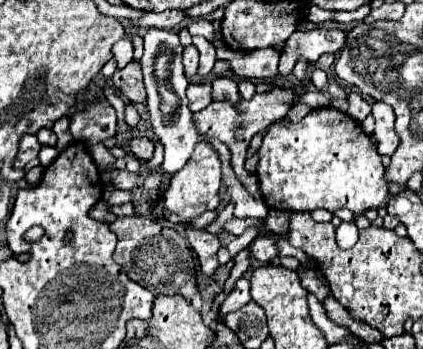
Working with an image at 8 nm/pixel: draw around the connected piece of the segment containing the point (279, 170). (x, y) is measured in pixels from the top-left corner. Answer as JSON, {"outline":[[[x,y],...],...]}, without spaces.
{"outline":[[[315,108],[301,122],[289,122],[287,118],[275,120],[269,124],[263,144],[257,150],[259,166],[257,178],[265,204],[271,210],[279,212],[311,212],[315,208],[325,208],[335,212],[339,208],[351,210],[355,216],[363,214],[369,208],[379,208],[389,196],[389,188],[383,180],[383,164],[375,144],[363,132],[361,124],[357,124],[349,114],[335,112],[335,108]]]}

